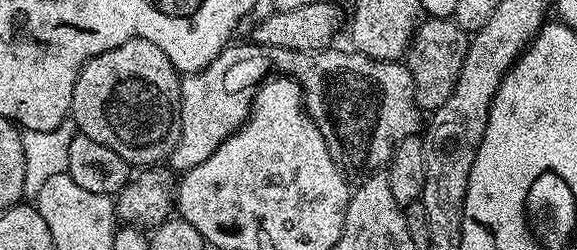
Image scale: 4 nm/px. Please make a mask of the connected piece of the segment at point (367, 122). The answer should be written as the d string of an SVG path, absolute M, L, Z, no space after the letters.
M252 42L237 43L230 43L203 70L181 76L179 142L167 161L168 167L174 173L181 174L195 167L199 162L207 162L207 158L215 154L217 147L249 119L254 89L272 72L292 76L301 85L305 111L315 122L319 134L323 134L323 142L327 142L327 150L342 173L373 174L384 169L392 158L393 149L396 148L397 143L408 136L418 135L422 127L423 109L417 105L417 99L413 93L413 79L404 63L372 60L362 56L356 50L348 50L349 52L322 50L310 54Z

